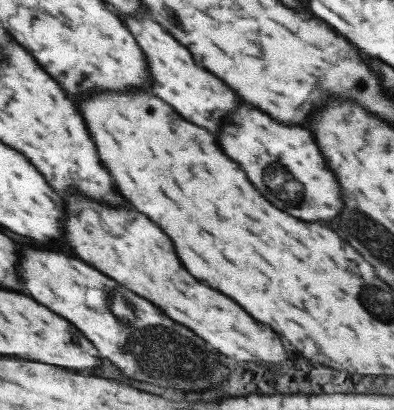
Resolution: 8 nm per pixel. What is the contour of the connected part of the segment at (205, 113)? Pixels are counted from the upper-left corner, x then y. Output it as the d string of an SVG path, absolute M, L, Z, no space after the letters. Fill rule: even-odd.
M126 18L124 24L130 30L130 34L134 34L138 48L144 52L154 84L150 92L168 106L172 106L174 112L178 112L186 122L202 126L216 136L220 130L220 122L226 118L226 114L230 114L238 106L236 94L228 86L224 86L224 82L214 78L210 72L196 66L188 50L180 46L170 34L166 34L156 22L148 18Z

